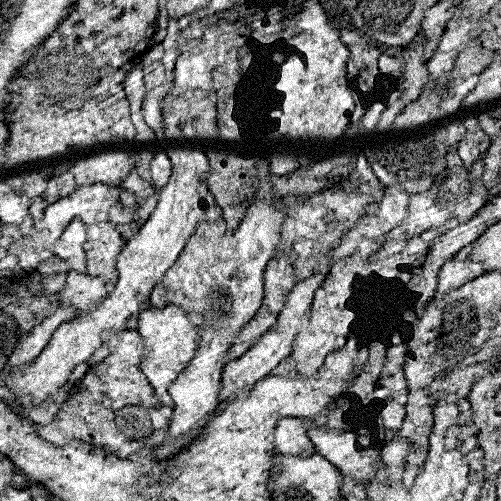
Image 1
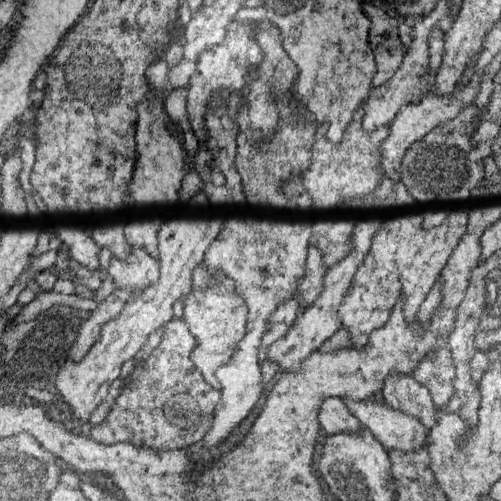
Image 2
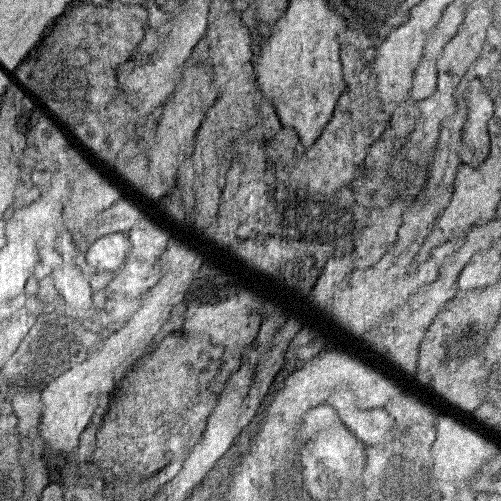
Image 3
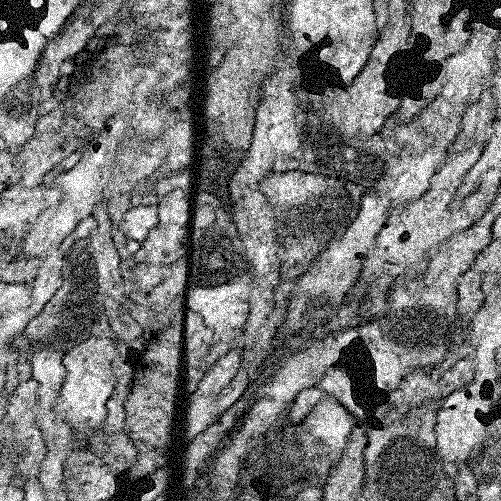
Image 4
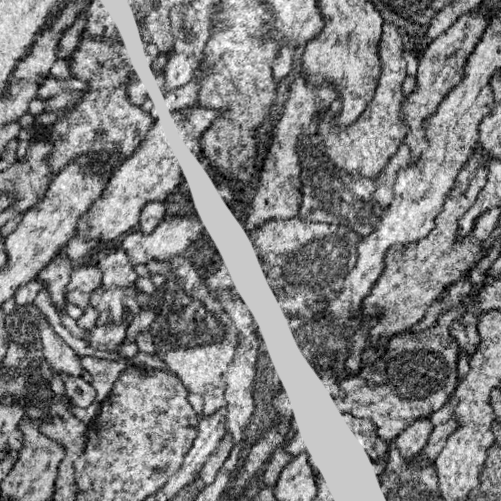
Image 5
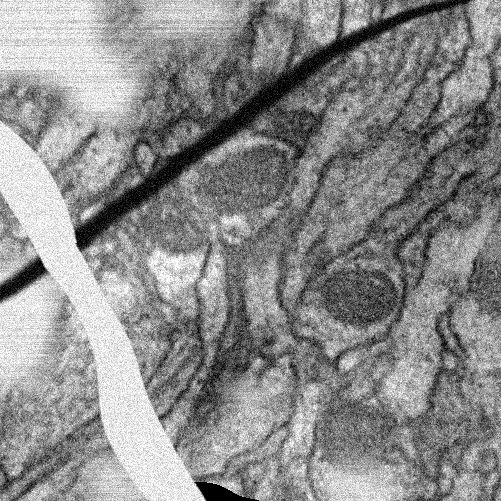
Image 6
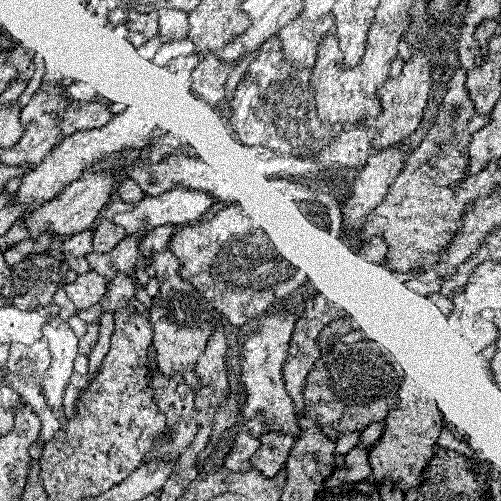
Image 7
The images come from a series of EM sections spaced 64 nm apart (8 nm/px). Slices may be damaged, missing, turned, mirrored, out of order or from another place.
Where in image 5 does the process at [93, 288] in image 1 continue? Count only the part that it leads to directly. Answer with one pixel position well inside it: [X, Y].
[116, 305]

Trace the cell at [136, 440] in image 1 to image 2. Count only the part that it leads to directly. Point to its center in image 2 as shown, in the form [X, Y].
[164, 406]

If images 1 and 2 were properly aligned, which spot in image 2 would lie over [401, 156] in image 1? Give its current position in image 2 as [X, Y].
[440, 176]

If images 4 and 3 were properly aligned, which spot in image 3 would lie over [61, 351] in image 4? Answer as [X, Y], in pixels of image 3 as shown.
[40, 387]

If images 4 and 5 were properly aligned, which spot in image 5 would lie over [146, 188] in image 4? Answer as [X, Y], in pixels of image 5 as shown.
[87, 251]

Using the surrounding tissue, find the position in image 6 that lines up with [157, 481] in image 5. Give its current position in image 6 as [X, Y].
[86, 414]

